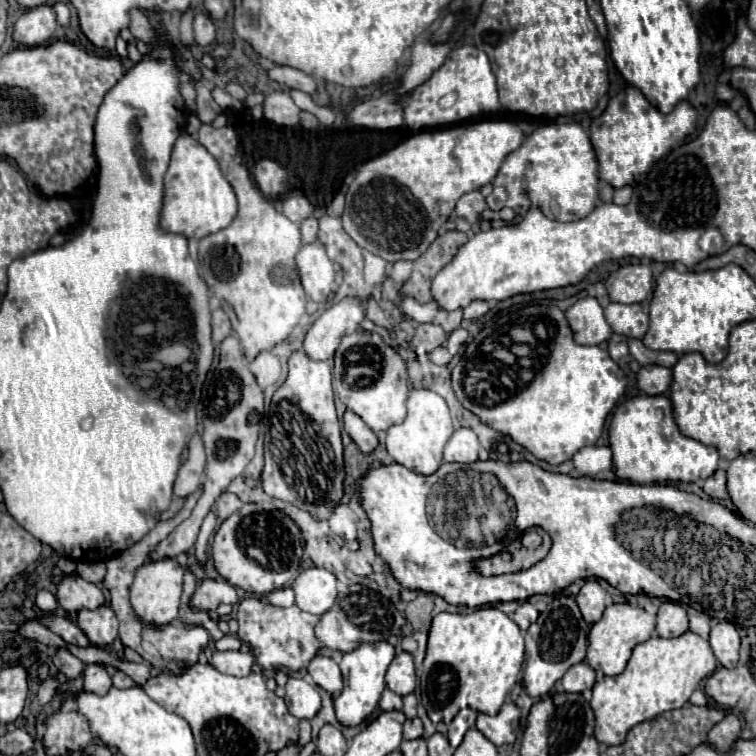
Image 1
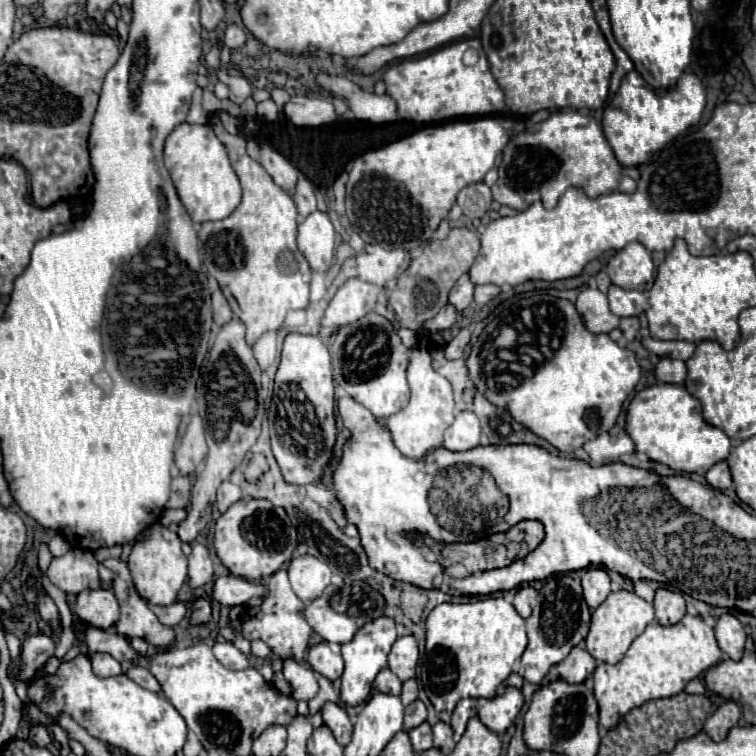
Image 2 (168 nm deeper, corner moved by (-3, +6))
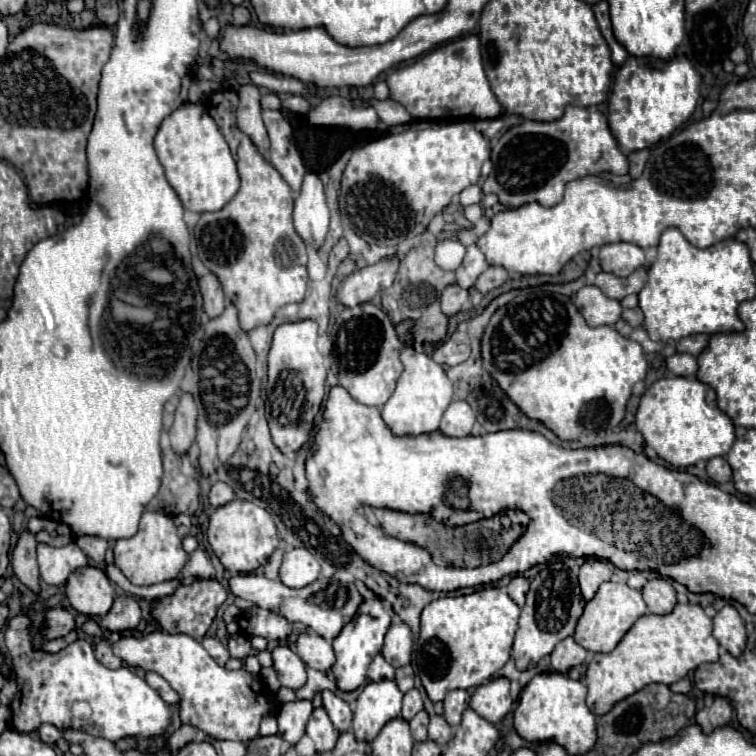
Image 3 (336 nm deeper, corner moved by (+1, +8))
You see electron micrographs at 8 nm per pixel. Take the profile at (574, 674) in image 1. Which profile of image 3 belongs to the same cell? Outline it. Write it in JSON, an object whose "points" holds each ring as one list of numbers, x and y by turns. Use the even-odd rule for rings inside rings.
{"points":[[568,637,556,645,556,649,550,653,550,659,554,671,568,673,572,667,582,665,586,661,586,649,582,649,572,637]]}

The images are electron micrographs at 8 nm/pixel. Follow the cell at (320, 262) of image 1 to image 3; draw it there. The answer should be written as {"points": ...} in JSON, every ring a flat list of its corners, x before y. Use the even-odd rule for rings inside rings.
{"points":[[306,173,302,191,294,201,294,229,312,249,320,249,328,233,328,205,324,185,314,173]]}

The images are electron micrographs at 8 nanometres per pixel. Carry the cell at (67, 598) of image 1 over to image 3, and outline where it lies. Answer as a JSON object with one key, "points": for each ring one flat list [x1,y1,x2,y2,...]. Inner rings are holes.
{"points":[[70,543,60,549,38,545,38,565,40,577,48,585,64,585,72,571,88,565,88,557,80,551,76,543]]}

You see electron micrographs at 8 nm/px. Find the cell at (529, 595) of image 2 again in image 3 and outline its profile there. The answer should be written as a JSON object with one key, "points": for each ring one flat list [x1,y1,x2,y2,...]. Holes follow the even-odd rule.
{"points":[[518,575,510,581,510,585,506,587,506,593,510,595,510,599,518,605,518,607,524,607,524,599,526,599,526,593,528,593,528,579]]}

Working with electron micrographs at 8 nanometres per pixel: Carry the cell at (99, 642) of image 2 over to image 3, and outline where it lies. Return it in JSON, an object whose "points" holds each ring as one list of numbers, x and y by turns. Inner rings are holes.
{"points":[[154,631,140,639,120,637,112,643,112,651,132,667,156,671,170,687,180,695,180,719,184,725,192,725,218,741,242,741,248,743,258,735,258,723,264,715,274,711,274,699,262,693,256,679,246,669,230,671,220,667,190,635,170,635,166,631]]}

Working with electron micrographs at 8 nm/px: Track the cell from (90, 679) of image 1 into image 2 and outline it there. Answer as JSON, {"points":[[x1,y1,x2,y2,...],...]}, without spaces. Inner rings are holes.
{"points":[[94,653,92,655,92,667,94,667,94,673,98,677,112,677,112,675,122,673,120,663,108,653]]}

